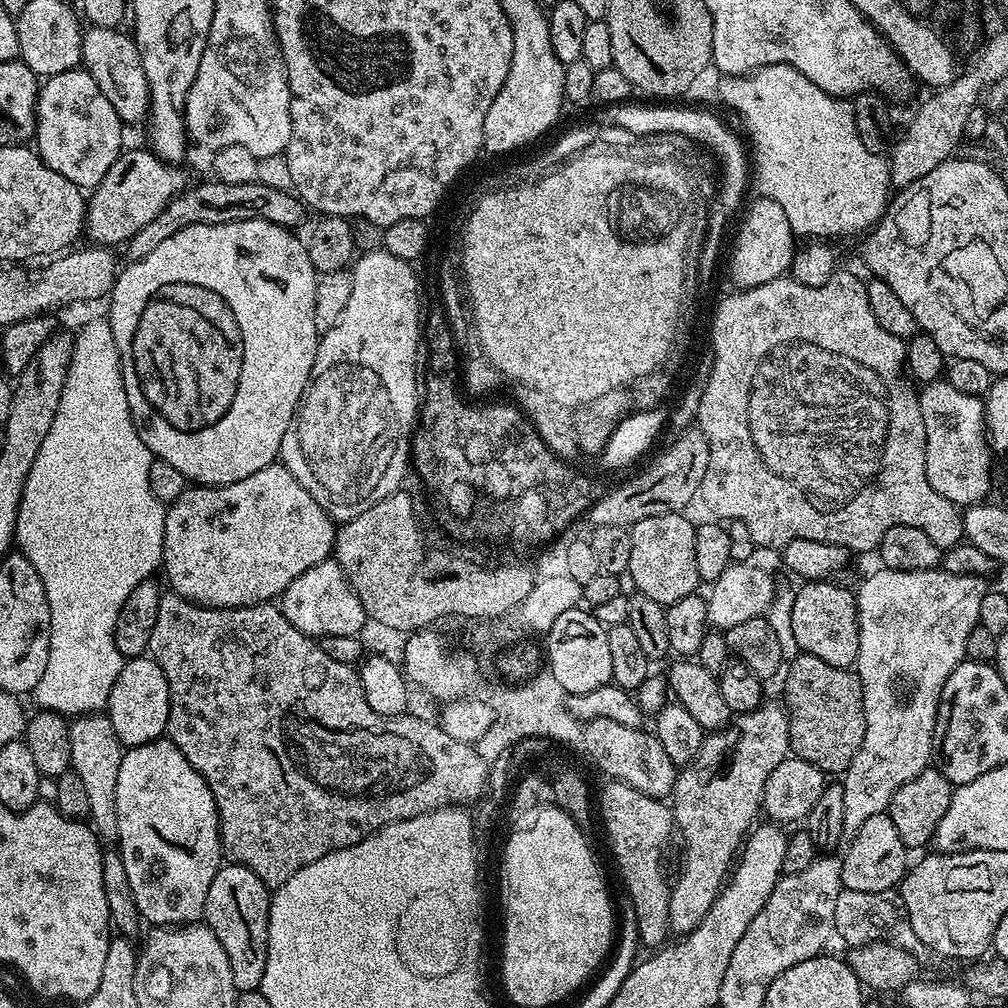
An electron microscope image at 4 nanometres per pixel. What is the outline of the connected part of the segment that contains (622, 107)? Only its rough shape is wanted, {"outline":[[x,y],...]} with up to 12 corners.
{"outline":[[672,102],[601,107],[597,125],[636,135],[684,135],[724,164],[729,225],[750,188],[750,156],[712,112]]}

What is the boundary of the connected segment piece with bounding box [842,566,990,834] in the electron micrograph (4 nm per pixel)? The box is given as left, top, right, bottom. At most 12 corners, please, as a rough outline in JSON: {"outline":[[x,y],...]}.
{"outline":[[883,566],[854,592],[866,734],[845,833],[933,763],[982,576]]}

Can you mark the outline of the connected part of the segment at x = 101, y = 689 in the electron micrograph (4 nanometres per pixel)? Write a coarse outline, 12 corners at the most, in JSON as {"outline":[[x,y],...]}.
{"outline":[[107,319],[74,332],[15,547],[50,606],[34,693],[100,714],[164,559]]}

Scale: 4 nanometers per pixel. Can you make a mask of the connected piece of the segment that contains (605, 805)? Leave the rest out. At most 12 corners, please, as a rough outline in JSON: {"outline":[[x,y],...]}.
{"outline":[[609,779],[600,816],[639,943],[670,936],[664,800]]}

